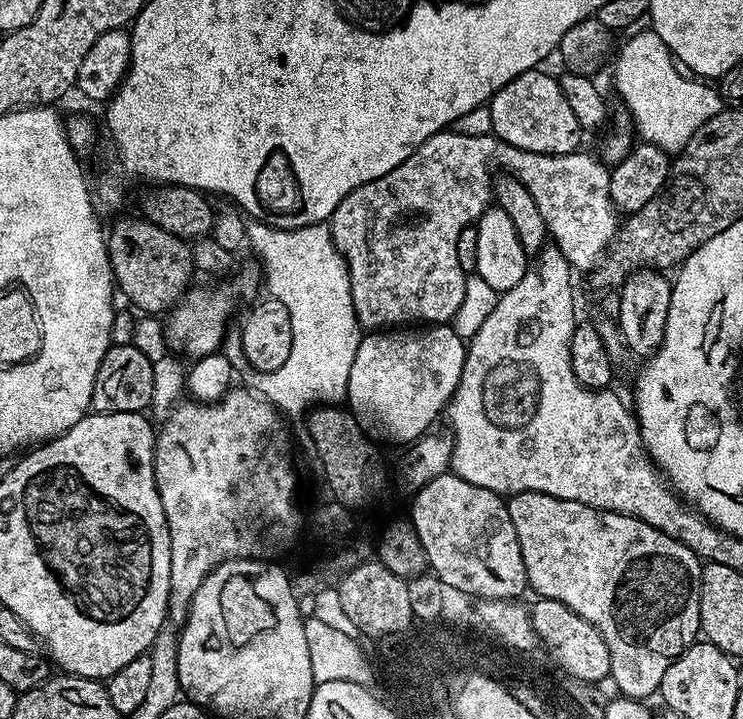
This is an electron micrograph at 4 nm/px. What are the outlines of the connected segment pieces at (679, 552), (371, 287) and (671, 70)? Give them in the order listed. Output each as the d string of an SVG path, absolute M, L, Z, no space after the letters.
M517 492L507 497L506 503L510 514L510 522L514 522L514 530L518 534L518 542L522 550L522 562L526 566L529 589L533 593L536 591L535 595L537 597L553 600L554 602L562 602L566 606L570 606L570 610L574 610L574 614L586 618L586 622L593 624L598 630L598 634L602 634L602 638L606 642L606 648L610 650L610 680L611 683L616 683L616 688L620 691L617 693L621 697L641 702L647 701L647 696L655 697L660 690L662 674L666 674L668 667L691 644L697 643L698 637L701 635L700 607L698 606L700 570L702 567L700 557L694 555L682 542L662 534L654 526L650 526L633 516L623 516L617 512L604 512L601 508L591 508L582 502L570 502L569 500L554 498L550 494L542 494L541 492Z
M445 130L426 138L426 142L422 142L422 146L418 146L414 150L414 154L410 154L410 158L406 158L406 162L402 162L402 166L394 166L394 170L390 170L390 174L382 174L382 178L374 178L374 182L366 182L362 186L355 188L350 194L346 194L346 198L342 198L342 202L334 210L330 221L330 229L334 246L344 255L344 261L348 267L356 321L360 323L361 329L392 330L397 326L412 326L417 322L424 326L448 324L454 318L454 314L458 314L458 306L462 306L462 294L466 294L466 274L462 270L462 266L458 266L458 236L464 227L475 225L480 216L493 203L494 176L493 173L488 173L492 168L492 164L501 164L504 167L501 169L507 175L515 176L517 180L522 182L522 186L526 186L526 190L530 190L530 198L534 198L534 202L538 202L538 210L542 210L542 218L546 218L551 243L565 256L573 269L577 273L581 272L581 274L591 272L607 256L608 249L612 247L612 241L616 239L618 209L612 205L612 199L610 198L609 165L603 159L597 158L595 155L592 157L590 153L584 151L577 150L570 154L551 156L545 152L527 152L521 148L515 148L505 144L503 140L497 140L495 135L492 134L471 136L455 130Z
M656 32L635 34L622 44L614 56L616 92L628 107L626 112L634 125L635 135L643 143L658 146L669 154L681 152L702 125L725 111L723 95L681 71L672 51Z

